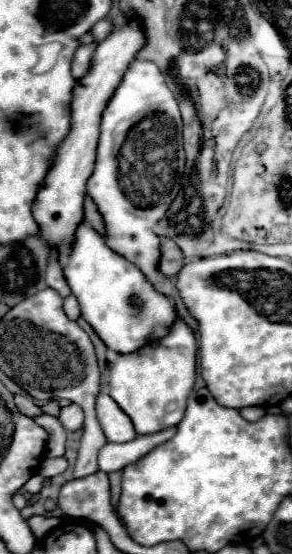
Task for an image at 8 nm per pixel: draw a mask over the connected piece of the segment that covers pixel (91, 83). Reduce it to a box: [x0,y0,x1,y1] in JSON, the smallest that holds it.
[33,22,145,248]

